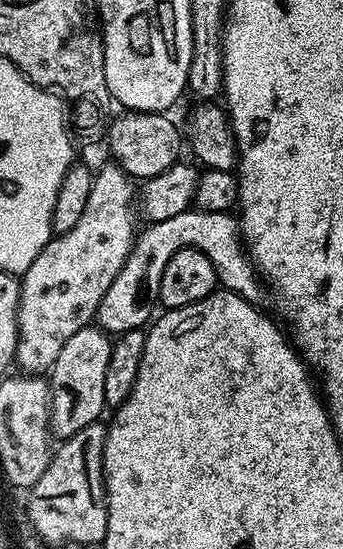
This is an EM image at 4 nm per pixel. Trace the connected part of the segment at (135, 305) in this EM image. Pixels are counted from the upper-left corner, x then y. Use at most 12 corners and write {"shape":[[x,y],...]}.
{"shape":[[190,207],[136,236],[95,321],[143,329],[161,275],[201,251],[216,282],[252,303],[265,285],[238,216]]}

